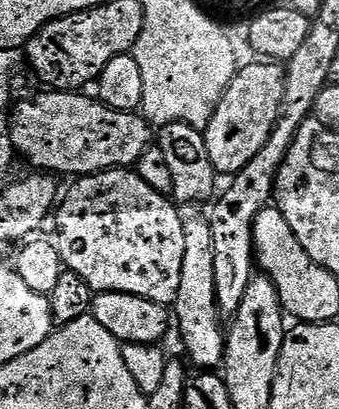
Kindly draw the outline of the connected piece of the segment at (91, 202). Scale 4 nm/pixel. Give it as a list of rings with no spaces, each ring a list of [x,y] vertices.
[[[134,169],[97,171],[94,175],[81,176],[75,183],[78,184],[67,193],[66,200],[63,198],[56,207],[56,242],[63,268],[78,274],[94,293],[132,293],[148,301],[173,305],[180,290],[184,260],[184,225],[179,208],[167,196],[152,189]]]

